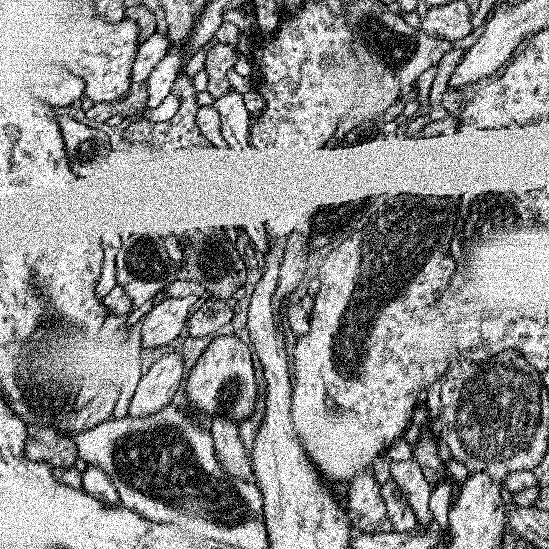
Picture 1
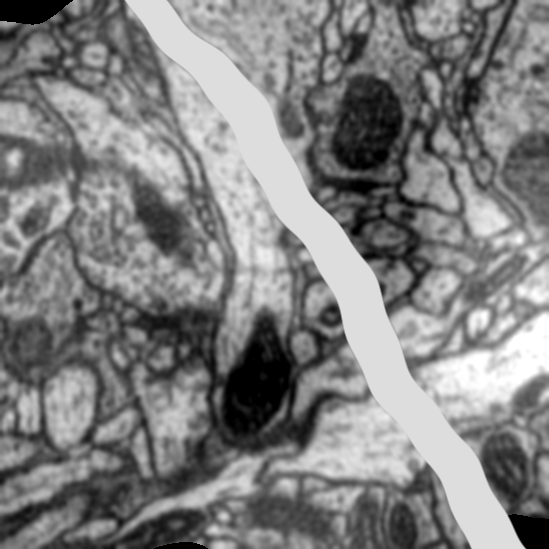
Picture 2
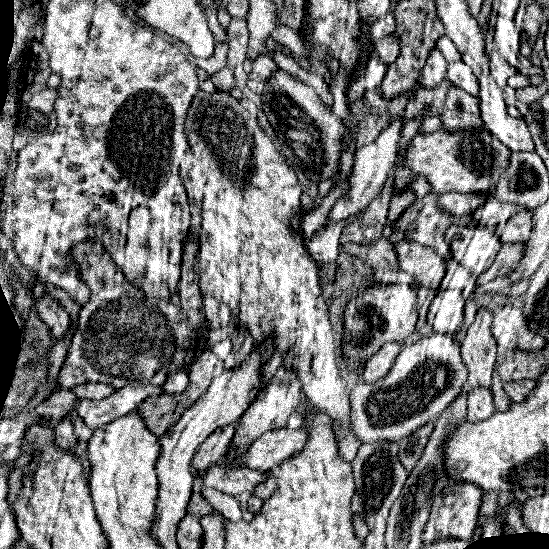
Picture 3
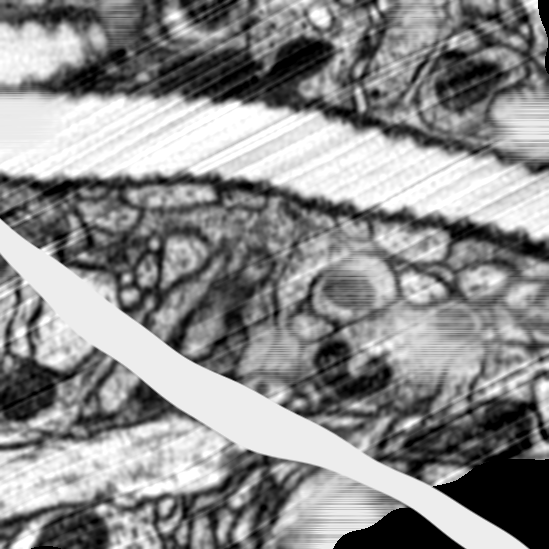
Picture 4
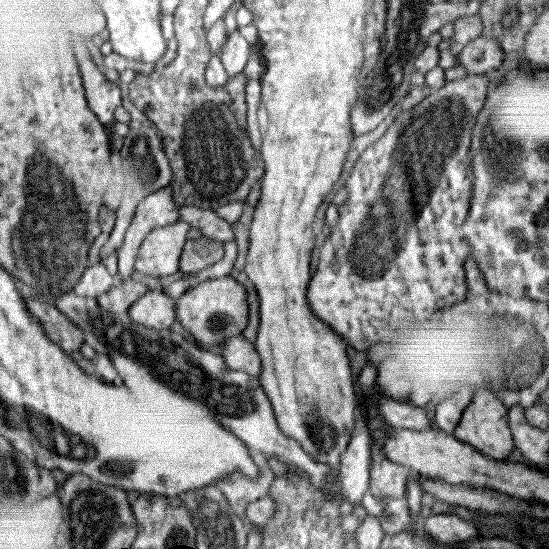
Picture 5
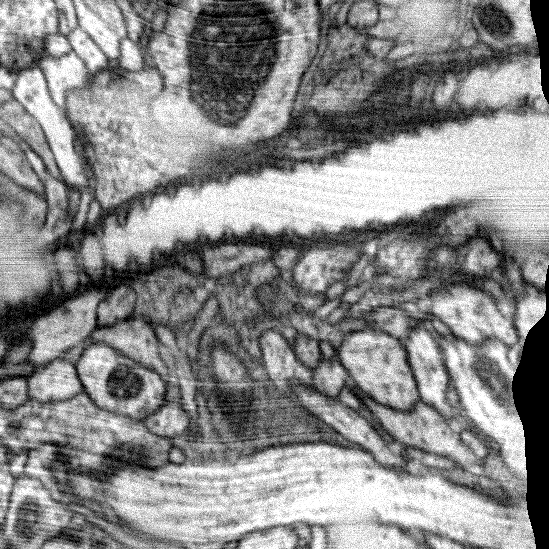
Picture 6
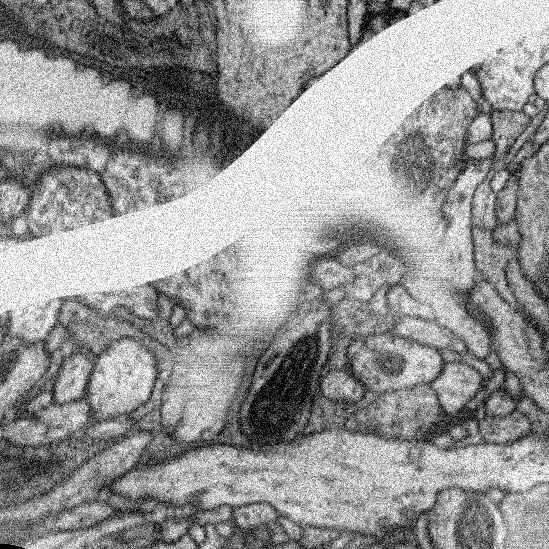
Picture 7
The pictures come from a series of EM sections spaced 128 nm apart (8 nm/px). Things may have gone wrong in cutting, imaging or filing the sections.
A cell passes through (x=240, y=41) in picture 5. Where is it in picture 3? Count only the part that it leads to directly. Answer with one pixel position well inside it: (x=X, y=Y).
(x=371, y=170)

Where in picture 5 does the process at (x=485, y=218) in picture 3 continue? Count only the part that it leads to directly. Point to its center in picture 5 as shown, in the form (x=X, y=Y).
(x=213, y=228)

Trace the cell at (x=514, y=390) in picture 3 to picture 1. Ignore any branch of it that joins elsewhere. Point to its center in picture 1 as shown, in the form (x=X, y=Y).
(x=68, y=476)

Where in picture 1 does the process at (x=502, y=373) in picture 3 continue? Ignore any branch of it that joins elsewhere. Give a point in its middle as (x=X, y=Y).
(x=43, y=444)

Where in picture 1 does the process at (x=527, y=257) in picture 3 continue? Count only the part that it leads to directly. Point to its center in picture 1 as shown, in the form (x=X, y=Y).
(x=87, y=153)

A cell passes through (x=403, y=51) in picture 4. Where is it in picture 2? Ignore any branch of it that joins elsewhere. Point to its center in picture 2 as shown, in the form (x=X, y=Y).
(x=452, y=49)

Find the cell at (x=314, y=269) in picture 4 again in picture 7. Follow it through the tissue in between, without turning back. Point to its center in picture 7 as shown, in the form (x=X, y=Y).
(x=427, y=333)

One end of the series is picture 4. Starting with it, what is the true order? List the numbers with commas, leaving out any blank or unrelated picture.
4, 6, 7, 2, 5, 1, 3

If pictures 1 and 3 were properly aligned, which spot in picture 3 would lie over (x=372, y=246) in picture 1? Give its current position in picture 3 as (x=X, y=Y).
(x=250, y=145)

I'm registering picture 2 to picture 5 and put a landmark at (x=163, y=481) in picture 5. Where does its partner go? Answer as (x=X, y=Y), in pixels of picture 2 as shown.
(x=407, y=464)

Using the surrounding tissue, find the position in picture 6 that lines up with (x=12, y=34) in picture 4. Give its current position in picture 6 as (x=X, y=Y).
(x=415, y=69)

